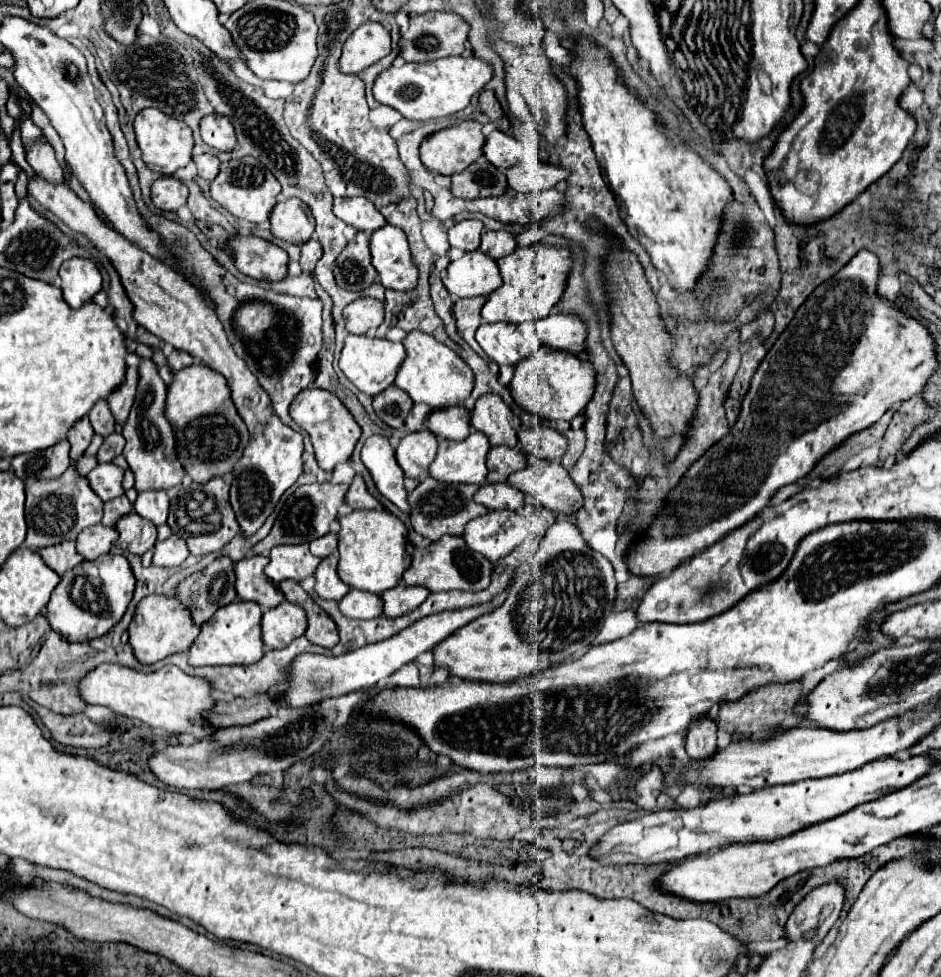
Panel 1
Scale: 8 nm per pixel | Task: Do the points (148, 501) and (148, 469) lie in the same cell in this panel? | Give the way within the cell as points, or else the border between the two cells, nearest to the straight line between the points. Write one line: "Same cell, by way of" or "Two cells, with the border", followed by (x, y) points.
Two cells, with the border (139, 493), (146, 492), (149, 490), (166, 491)

